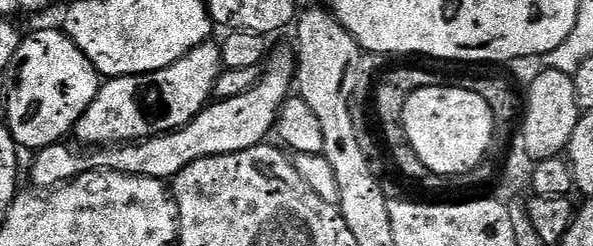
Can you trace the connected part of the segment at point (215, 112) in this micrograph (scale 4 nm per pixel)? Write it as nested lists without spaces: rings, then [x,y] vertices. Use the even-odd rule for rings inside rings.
[[[277,48],[274,52],[272,49],[267,56],[267,67],[254,88],[247,90],[247,94],[210,103],[184,128],[121,147],[106,146],[92,153],[93,160],[81,152],[72,152],[65,142],[42,148],[34,155],[37,157],[34,158],[33,169],[29,172],[33,179],[32,187],[37,190],[51,190],[62,182],[73,180],[81,173],[92,172],[94,169],[168,181],[179,175],[192,160],[231,154],[266,143],[268,136],[265,135],[274,131],[277,114],[294,91],[296,71],[297,61],[290,49],[289,52],[285,48]]]

